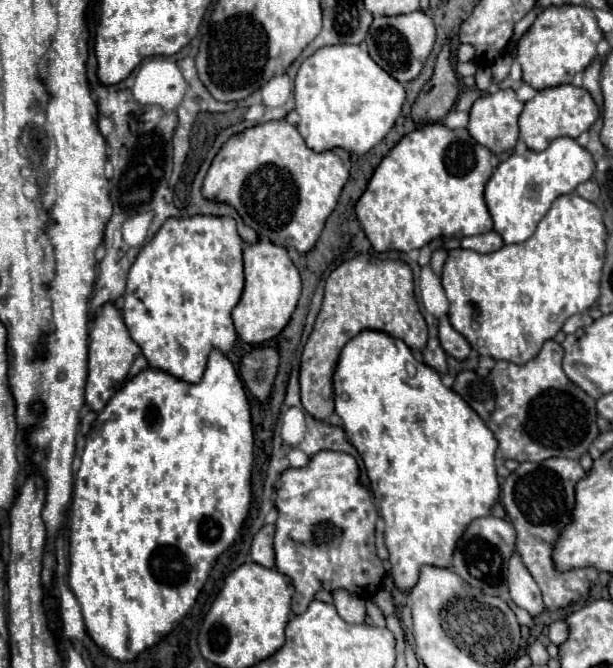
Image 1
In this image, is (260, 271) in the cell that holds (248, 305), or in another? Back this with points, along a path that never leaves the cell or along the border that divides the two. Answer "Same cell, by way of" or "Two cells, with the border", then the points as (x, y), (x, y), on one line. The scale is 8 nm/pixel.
Same cell, by way of (253, 274)

